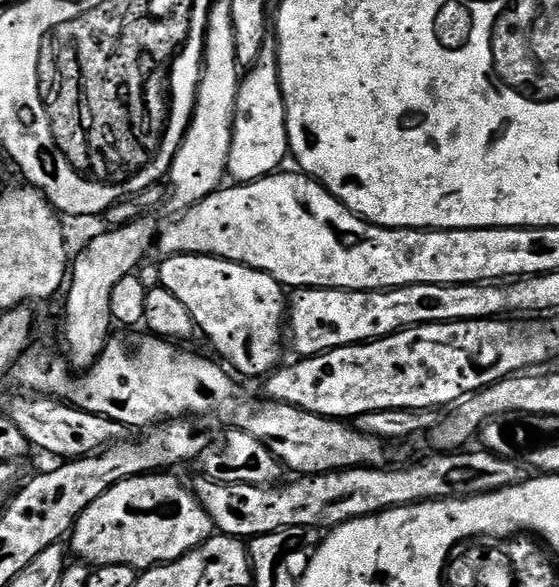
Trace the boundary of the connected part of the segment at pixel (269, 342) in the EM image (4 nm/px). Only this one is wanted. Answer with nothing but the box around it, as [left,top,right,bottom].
[159,255,286,377]

